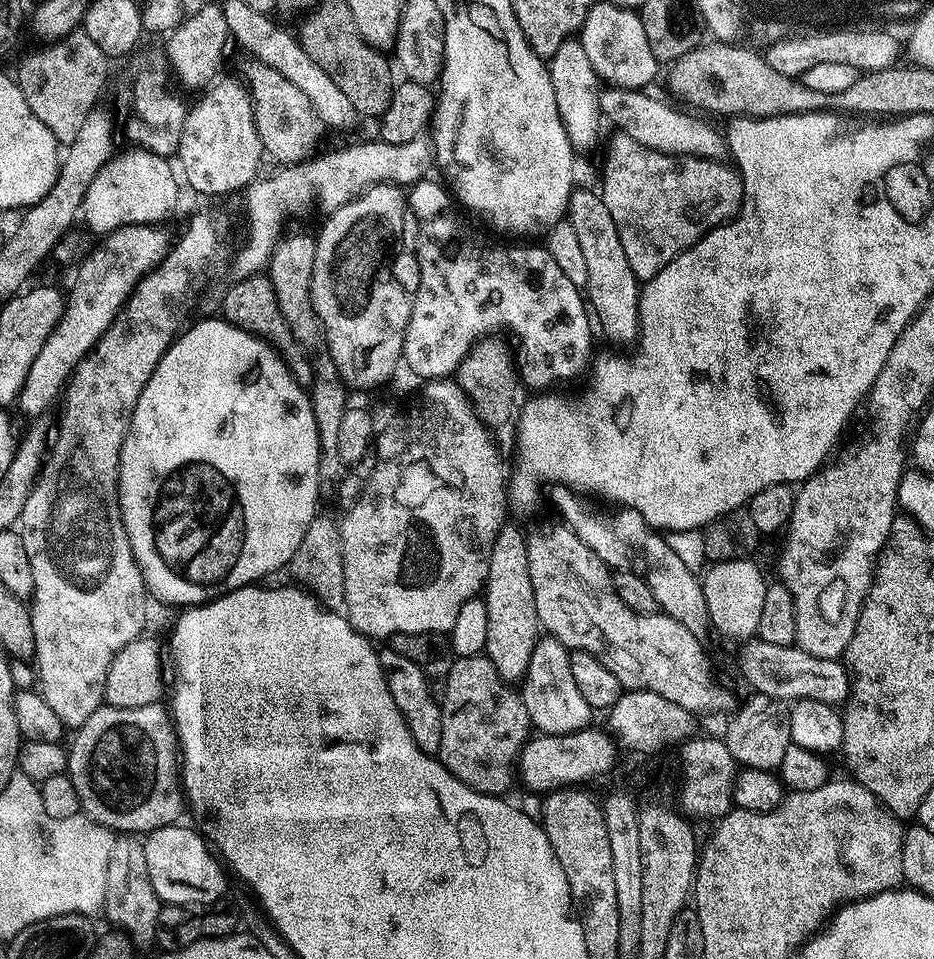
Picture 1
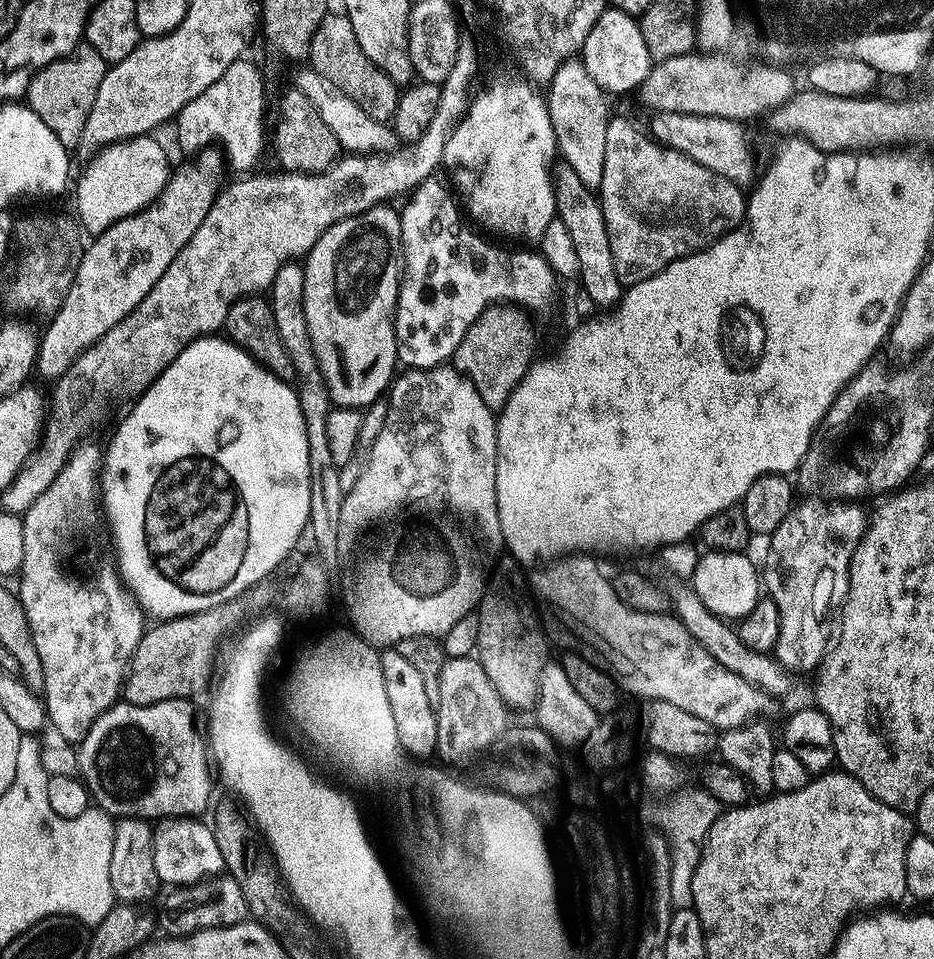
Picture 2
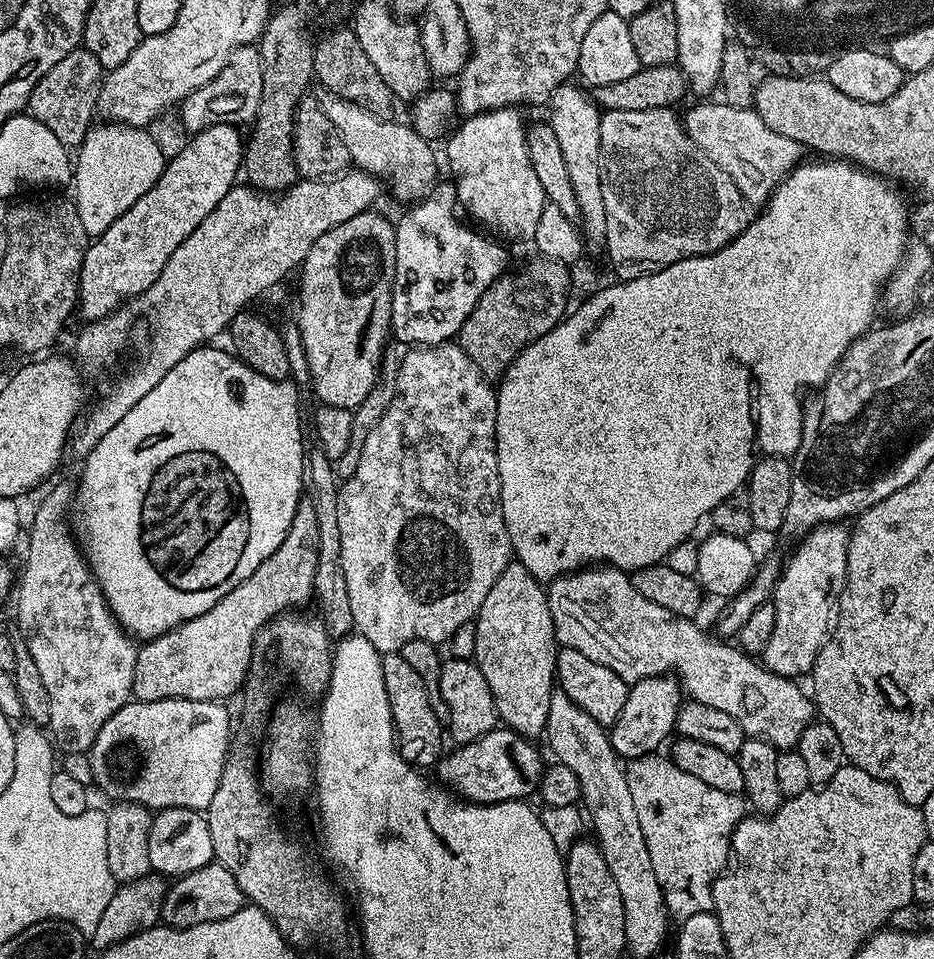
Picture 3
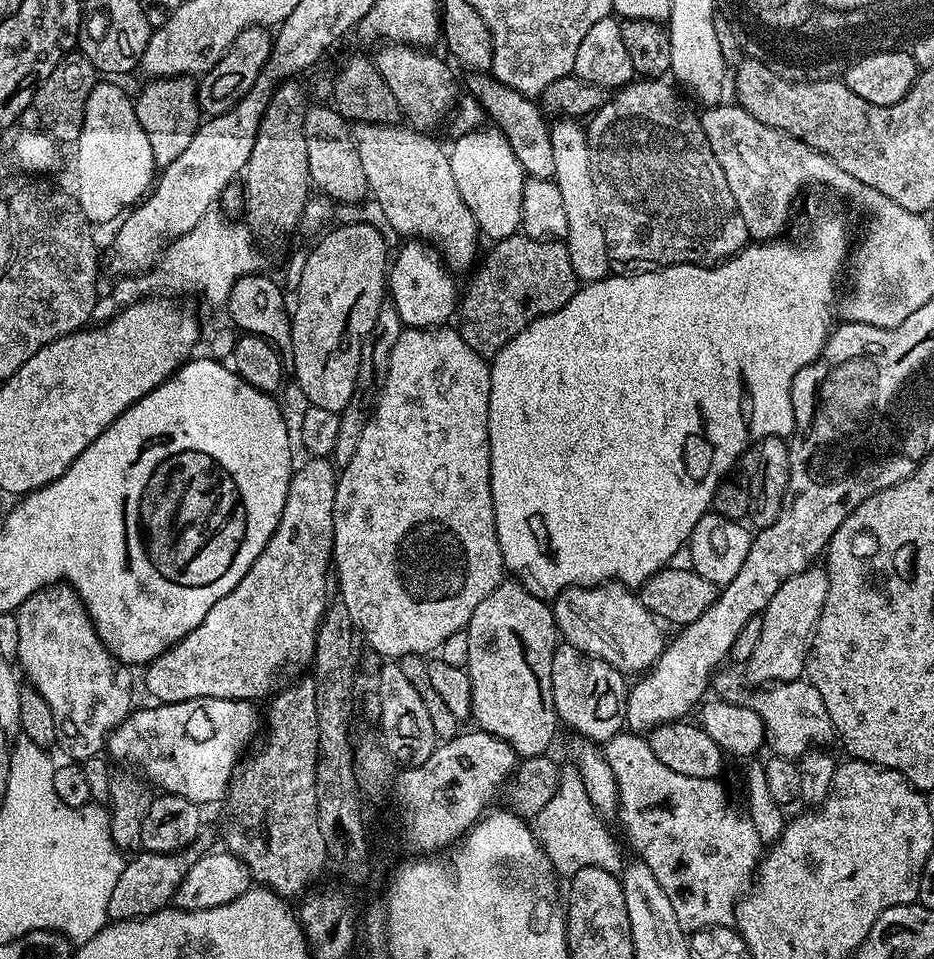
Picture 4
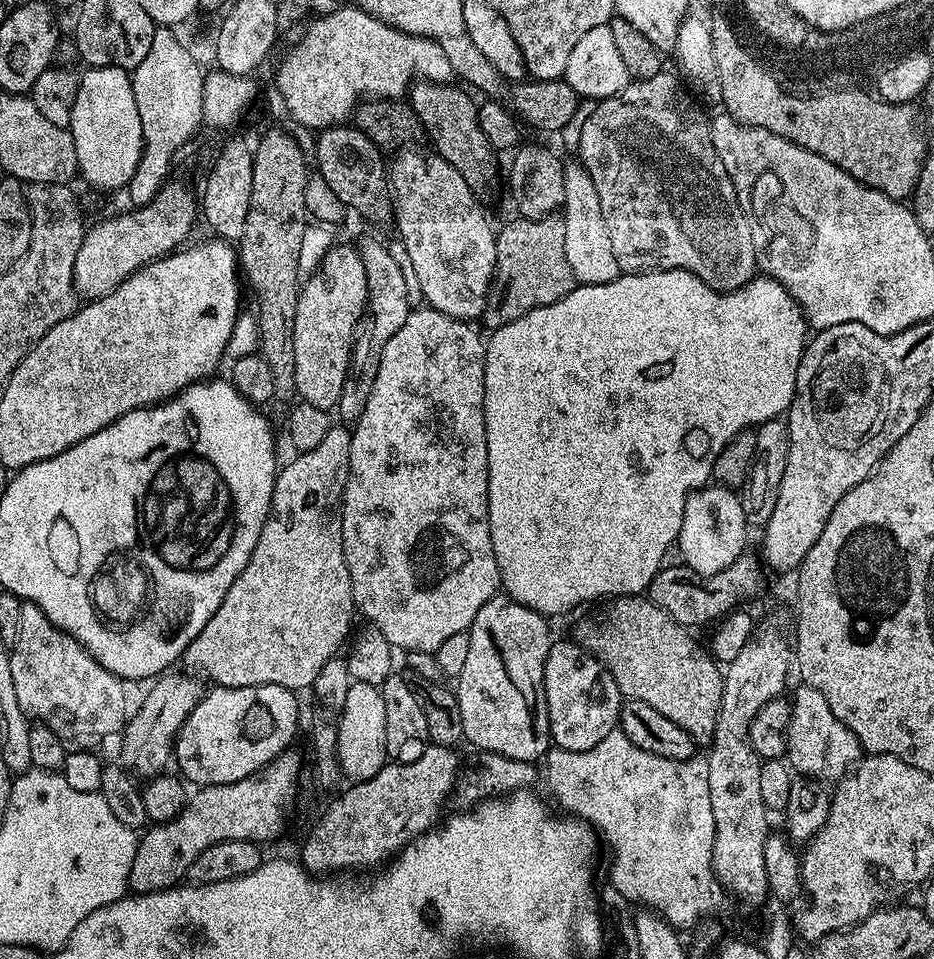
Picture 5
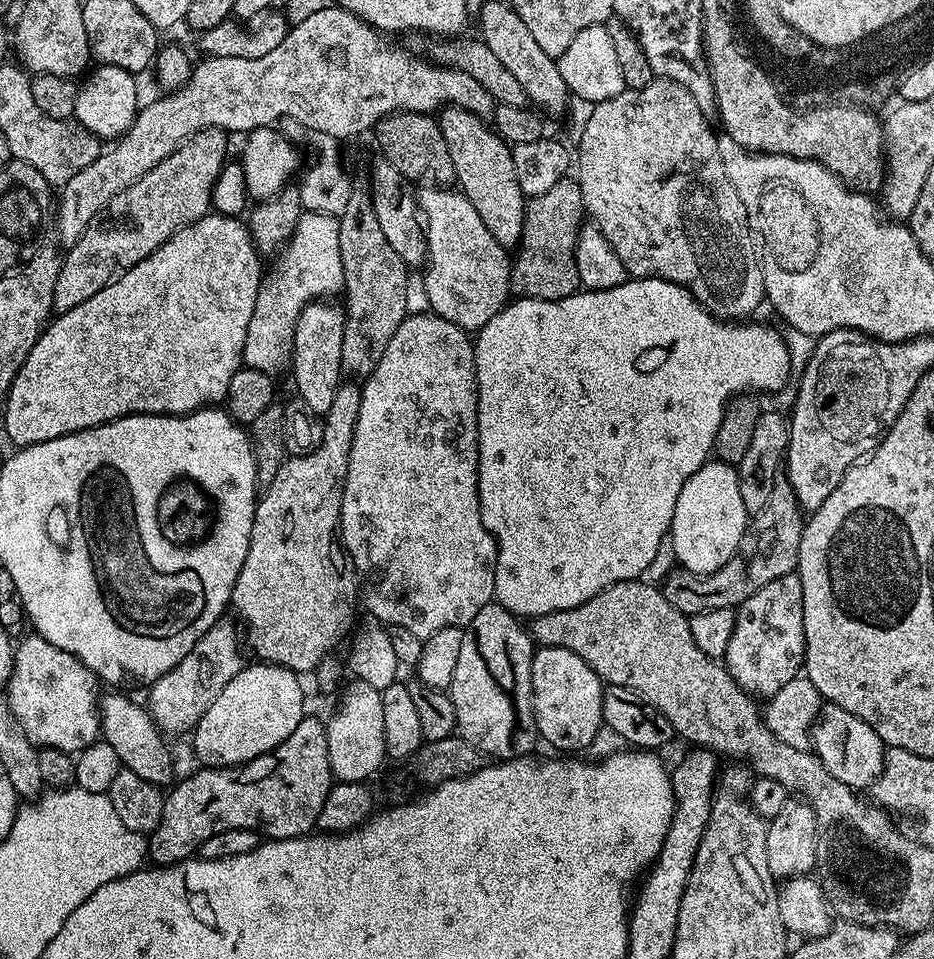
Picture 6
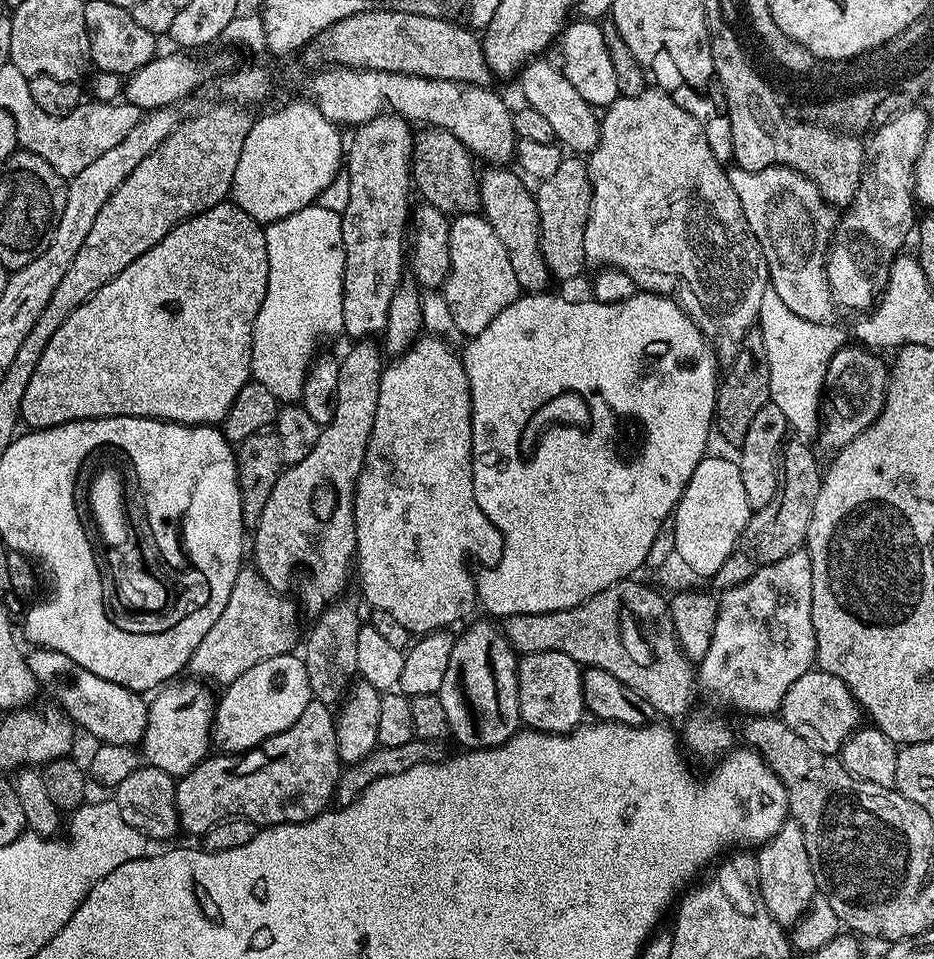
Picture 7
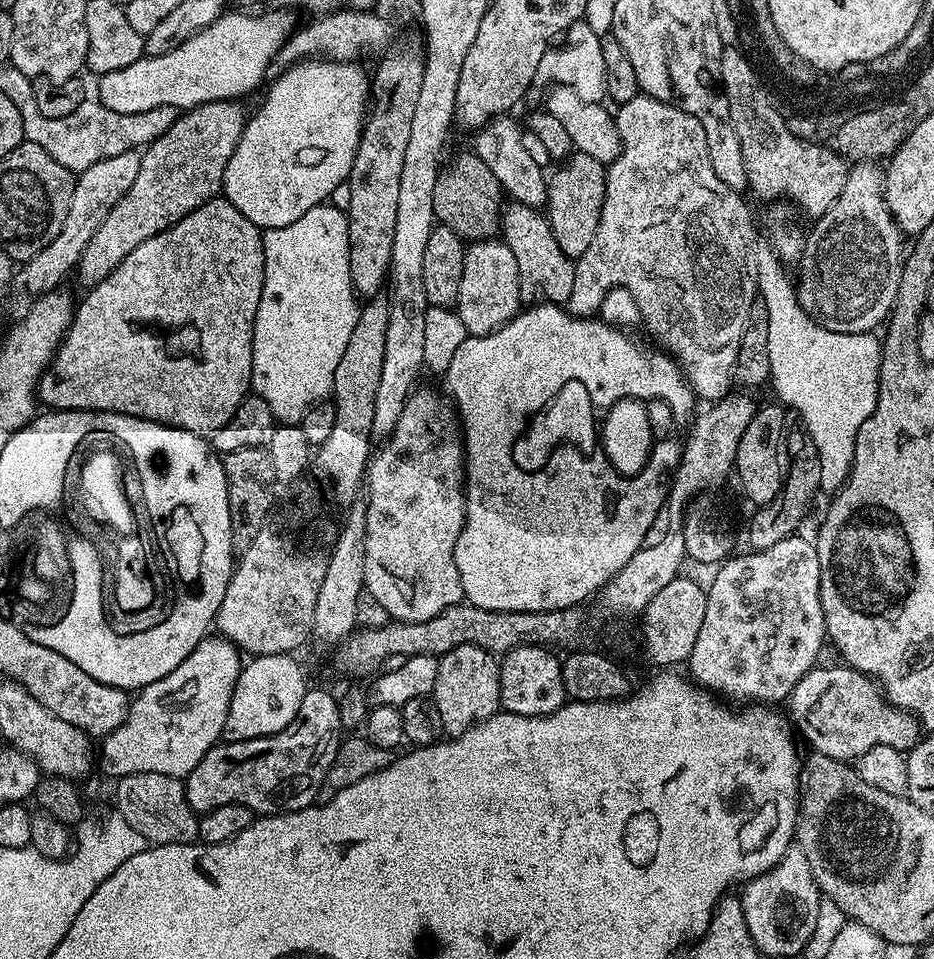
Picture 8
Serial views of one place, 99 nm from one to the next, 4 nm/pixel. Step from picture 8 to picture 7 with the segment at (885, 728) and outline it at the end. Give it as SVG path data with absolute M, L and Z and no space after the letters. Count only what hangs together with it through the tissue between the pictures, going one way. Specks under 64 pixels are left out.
M819 670L802 674L790 686L778 712L786 726L798 734L798 738L806 738L810 746L829 754L839 753L844 743L862 724L862 709L846 682L842 682L842 678L834 678L834 674Z

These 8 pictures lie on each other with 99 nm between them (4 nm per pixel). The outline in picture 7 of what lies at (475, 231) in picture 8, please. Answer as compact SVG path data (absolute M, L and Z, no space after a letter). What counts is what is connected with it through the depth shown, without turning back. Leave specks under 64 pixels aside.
M424 126L415 133L412 146L412 178L415 191L421 192L427 203L449 217L471 216L480 212L480 181L477 161L454 134L445 128Z

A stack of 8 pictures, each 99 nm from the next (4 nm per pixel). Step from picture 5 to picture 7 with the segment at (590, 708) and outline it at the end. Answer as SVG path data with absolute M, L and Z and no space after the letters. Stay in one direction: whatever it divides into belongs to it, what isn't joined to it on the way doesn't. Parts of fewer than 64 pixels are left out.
M557 652L521 655L516 669L521 725L534 732L549 734L563 734L580 727L586 709L582 698L582 668L574 662L574 658Z

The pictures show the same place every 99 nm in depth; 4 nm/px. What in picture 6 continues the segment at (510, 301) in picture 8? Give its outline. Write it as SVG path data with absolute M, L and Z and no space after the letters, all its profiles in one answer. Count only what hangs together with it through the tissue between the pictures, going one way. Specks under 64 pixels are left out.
M424 186L418 192L420 215L424 221L424 237L428 243L428 259L424 272L424 296L433 313L465 330L478 330L503 310L512 292L512 260L509 249L494 242L494 234L486 230L478 210L470 206L464 193L448 186Z

